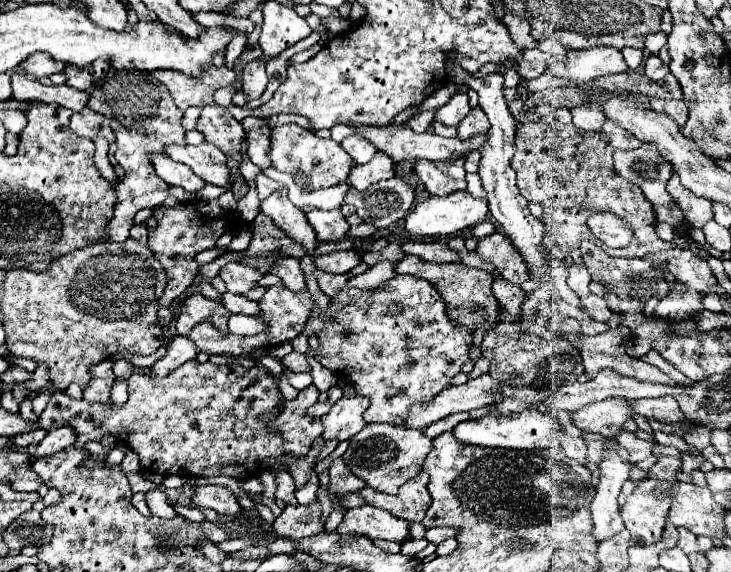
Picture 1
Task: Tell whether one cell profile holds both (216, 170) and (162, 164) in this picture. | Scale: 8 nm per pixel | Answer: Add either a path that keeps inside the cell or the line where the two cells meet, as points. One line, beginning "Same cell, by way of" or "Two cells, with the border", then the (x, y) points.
Two cells, with the border (162, 151), (170, 159), (188, 165), (207, 184)

